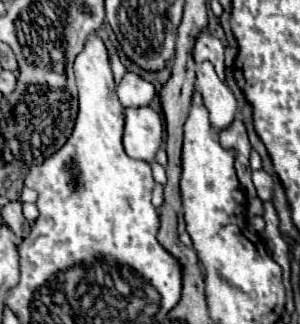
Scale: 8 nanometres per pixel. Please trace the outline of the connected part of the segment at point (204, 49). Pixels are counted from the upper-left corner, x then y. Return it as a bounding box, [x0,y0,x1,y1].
[193,31,226,79]

